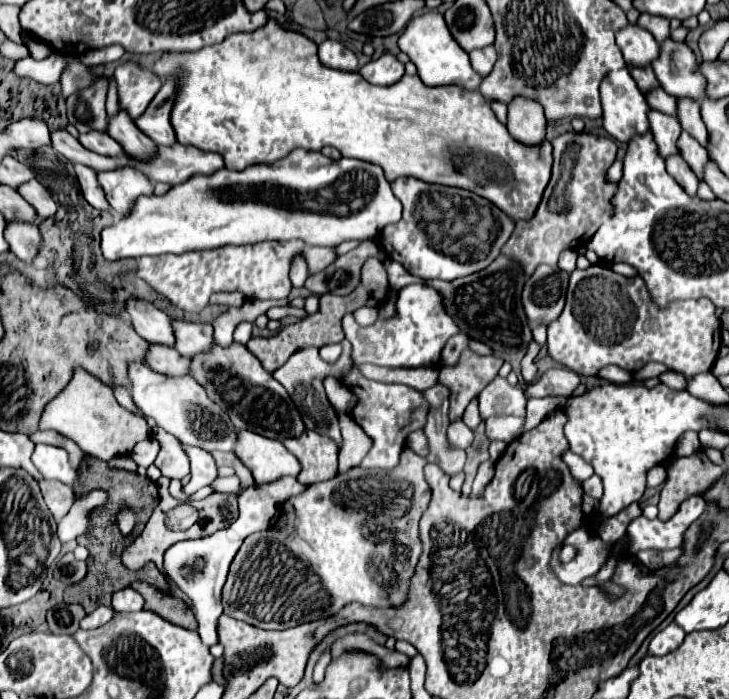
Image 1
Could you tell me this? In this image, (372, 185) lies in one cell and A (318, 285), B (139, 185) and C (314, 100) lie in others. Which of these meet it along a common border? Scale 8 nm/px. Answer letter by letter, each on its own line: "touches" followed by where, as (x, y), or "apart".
A: touches (369, 240)
B: touches (133, 205)
C: touches (273, 161)

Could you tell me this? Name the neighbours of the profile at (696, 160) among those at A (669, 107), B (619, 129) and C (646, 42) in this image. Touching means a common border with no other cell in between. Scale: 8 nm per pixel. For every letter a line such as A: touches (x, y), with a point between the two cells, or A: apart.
A: apart
B: apart
C: apart

